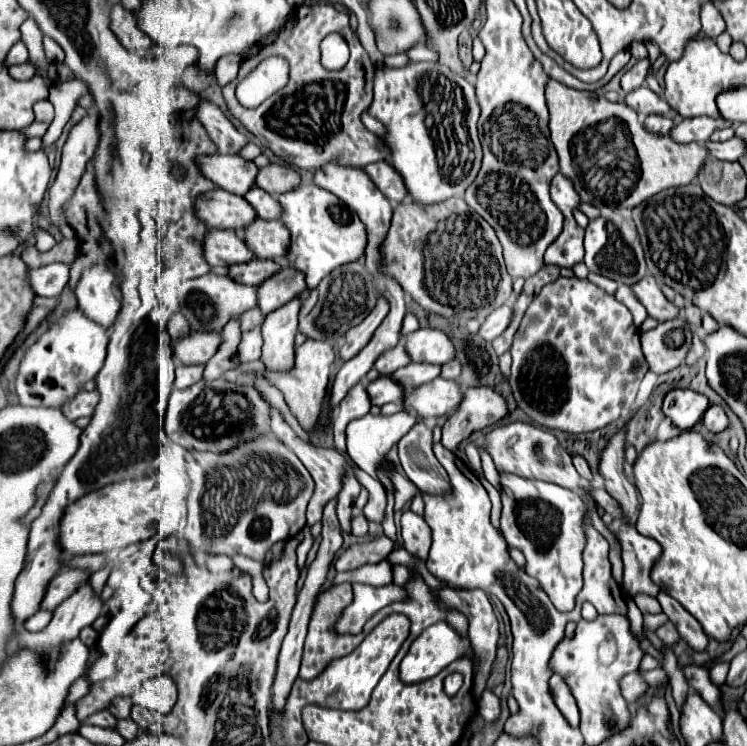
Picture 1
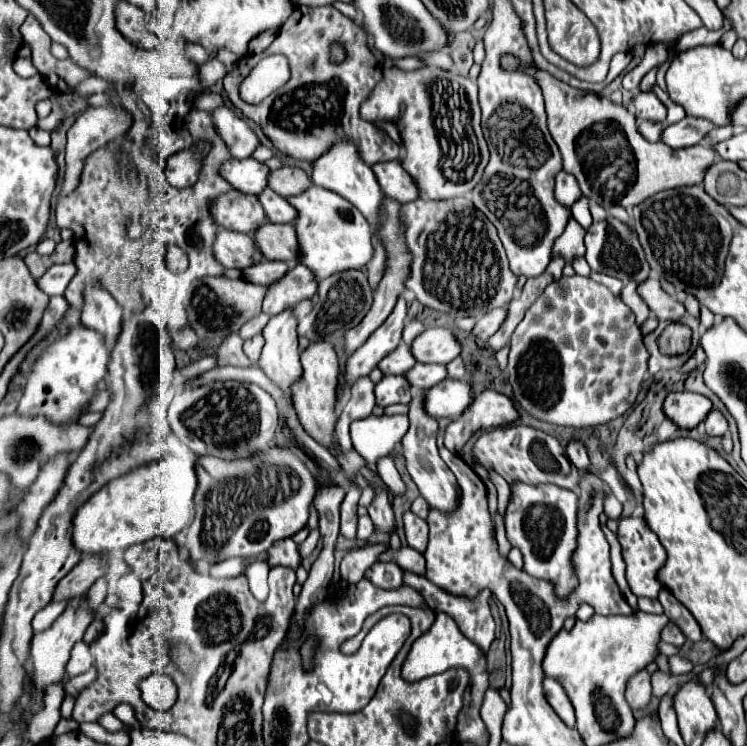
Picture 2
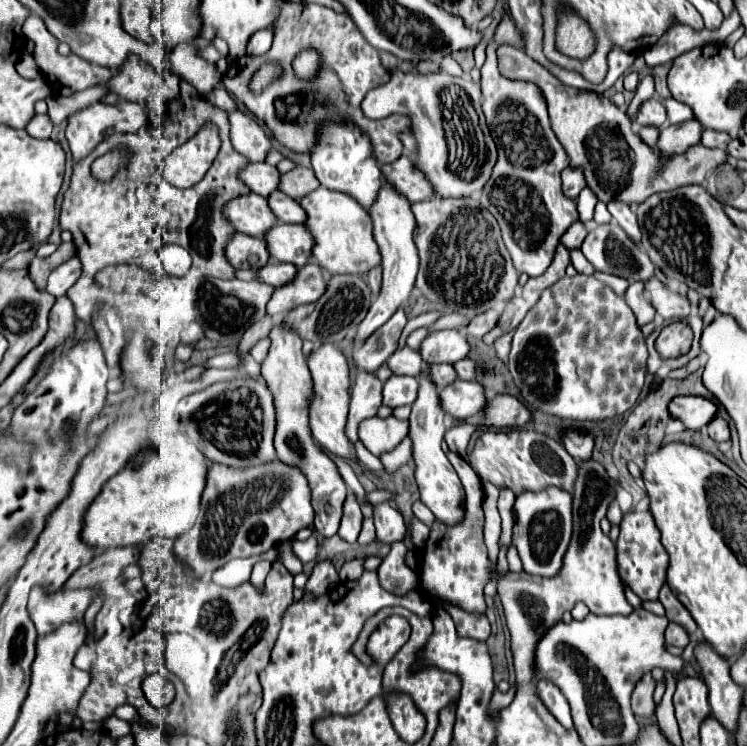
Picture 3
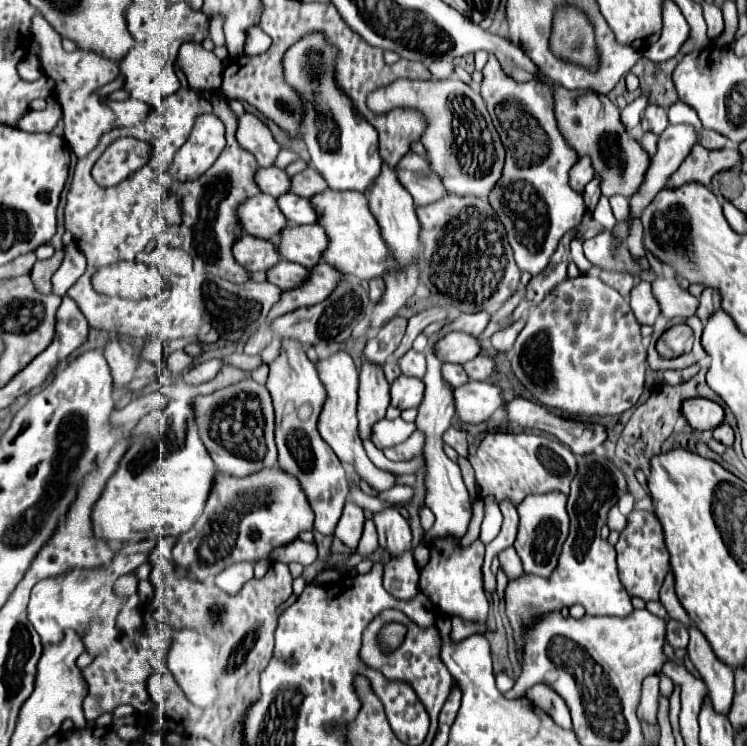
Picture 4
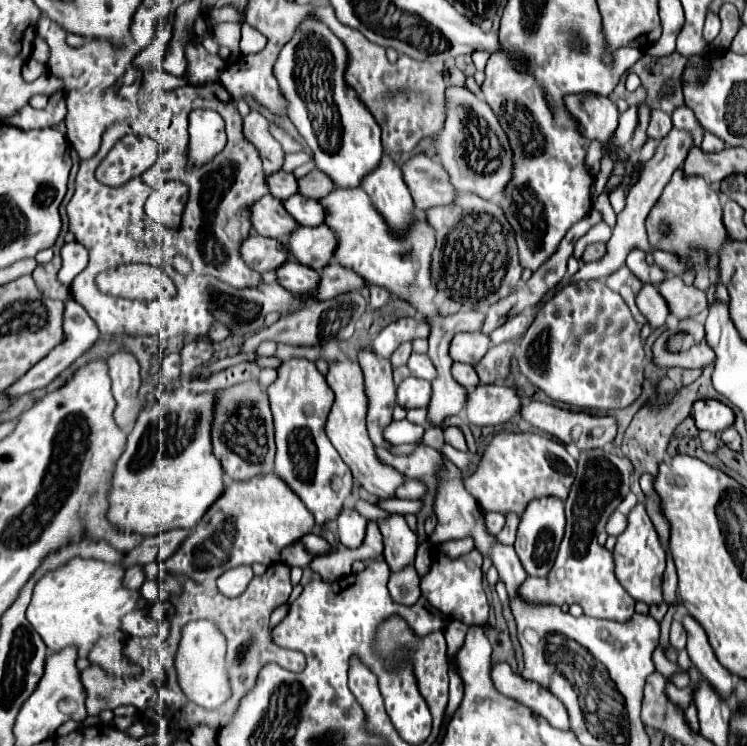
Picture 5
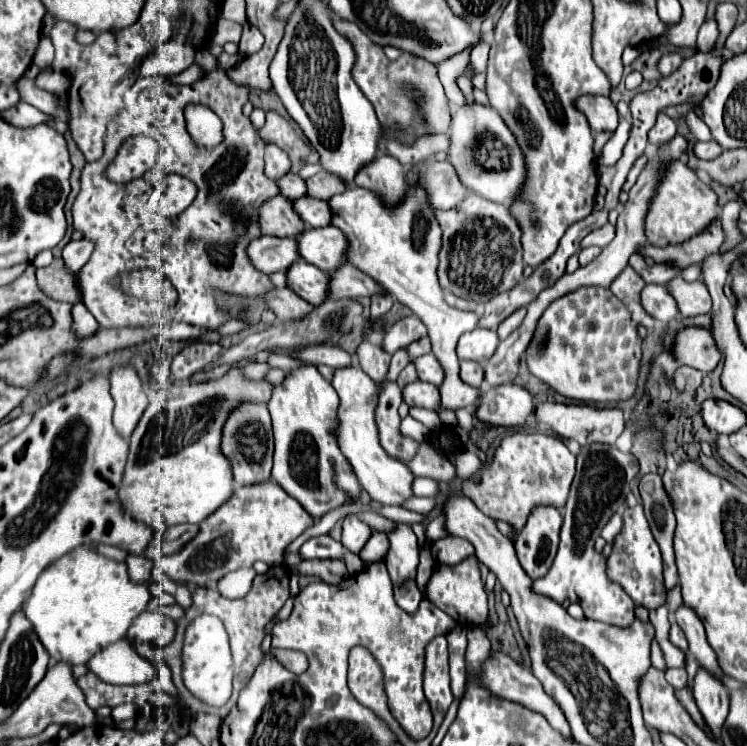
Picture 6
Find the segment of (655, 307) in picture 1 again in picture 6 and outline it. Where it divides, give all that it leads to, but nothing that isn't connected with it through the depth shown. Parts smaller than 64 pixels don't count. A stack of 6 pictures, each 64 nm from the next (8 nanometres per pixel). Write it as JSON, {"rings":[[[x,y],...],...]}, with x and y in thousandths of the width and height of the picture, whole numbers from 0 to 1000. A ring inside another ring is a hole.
{"rings":[[[905,370],[902,375],[894,378],[894,389],[905,399],[913,426],[950,421],[953,397],[950,397],[950,391],[940,375],[918,378],[913,370]]]}

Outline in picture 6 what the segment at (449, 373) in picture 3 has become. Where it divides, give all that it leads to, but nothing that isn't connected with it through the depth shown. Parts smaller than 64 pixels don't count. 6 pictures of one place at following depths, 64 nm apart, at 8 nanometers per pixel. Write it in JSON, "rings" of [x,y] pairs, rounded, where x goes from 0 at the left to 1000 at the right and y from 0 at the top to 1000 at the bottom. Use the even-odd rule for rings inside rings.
{"rings":[[[618,483],[616,485],[616,507],[624,515],[635,517],[635,520],[643,520],[643,515],[648,509],[648,499],[645,496],[648,493],[643,488],[637,488],[637,485],[627,485],[627,483]]]}

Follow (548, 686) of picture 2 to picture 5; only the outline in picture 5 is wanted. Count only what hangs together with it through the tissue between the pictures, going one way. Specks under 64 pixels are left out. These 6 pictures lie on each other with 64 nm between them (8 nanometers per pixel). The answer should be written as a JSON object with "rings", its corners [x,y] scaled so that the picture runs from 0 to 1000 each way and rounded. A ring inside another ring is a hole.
{"rings":[[[667,887],[656,898],[656,909],[667,928],[675,933],[707,946],[718,957],[728,960],[742,976],[763,979],[760,957],[755,944],[731,922],[718,917],[715,912],[701,912],[699,903],[688,901],[680,887]]]}

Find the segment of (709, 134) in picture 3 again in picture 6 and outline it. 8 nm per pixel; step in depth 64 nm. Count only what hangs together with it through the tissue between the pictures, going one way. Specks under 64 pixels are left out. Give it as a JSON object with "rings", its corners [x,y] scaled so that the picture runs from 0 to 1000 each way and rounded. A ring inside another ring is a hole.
{"rings":[[[950,188],[950,190],[934,190],[929,196],[929,206],[932,206],[932,212],[953,214],[953,212],[959,212],[959,206],[967,206],[967,201],[956,188]]]}

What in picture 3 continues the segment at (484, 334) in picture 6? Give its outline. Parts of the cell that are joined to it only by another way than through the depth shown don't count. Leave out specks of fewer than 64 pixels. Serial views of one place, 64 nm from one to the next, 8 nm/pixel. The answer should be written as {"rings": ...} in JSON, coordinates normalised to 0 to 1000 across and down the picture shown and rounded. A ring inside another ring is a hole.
{"rings":[[[589,442],[570,450],[565,458],[562,475],[568,485],[600,485],[608,488],[610,483],[621,483],[629,472],[629,461],[624,448],[616,442]]]}

